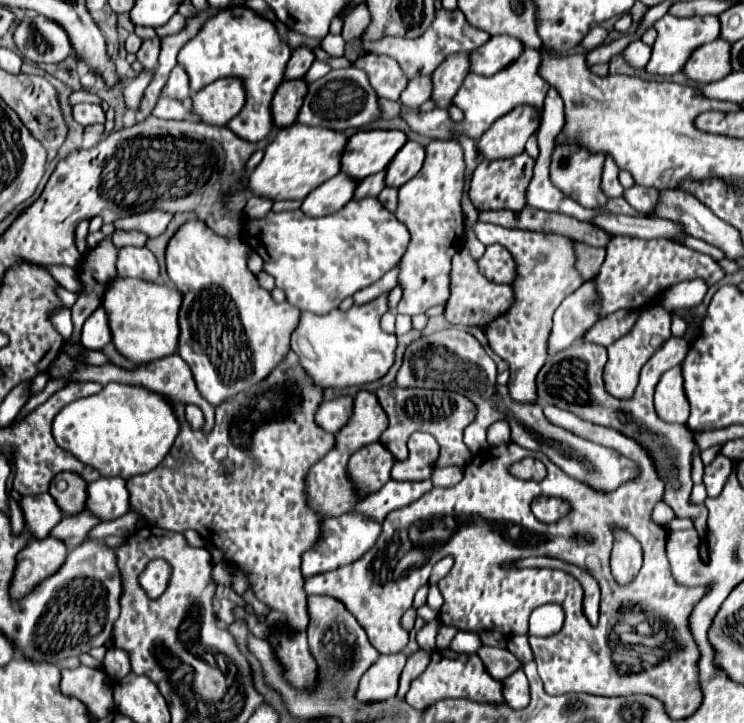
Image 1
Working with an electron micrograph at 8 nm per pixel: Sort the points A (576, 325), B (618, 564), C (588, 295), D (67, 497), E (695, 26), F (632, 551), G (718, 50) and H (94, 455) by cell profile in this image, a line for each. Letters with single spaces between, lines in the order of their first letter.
A C
B F
D
E
G
H

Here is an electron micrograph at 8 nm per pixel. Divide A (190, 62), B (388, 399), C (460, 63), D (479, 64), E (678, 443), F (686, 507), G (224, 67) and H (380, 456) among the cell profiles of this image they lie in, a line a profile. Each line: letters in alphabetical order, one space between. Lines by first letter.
A G
B
C
D
E F
H

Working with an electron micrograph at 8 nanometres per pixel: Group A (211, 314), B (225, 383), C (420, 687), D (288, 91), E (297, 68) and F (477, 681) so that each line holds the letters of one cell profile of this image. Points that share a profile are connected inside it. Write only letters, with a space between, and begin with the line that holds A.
A B
C F
D
E

